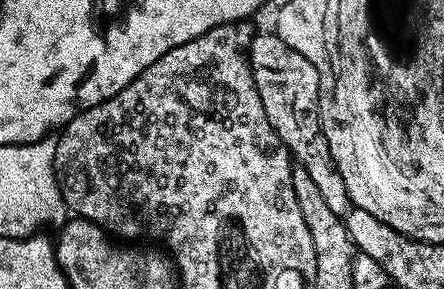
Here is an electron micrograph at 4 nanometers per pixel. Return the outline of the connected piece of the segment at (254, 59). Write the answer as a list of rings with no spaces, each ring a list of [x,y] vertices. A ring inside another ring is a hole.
[[[276,33],[269,35],[254,34],[249,41],[247,52],[249,68],[255,81],[255,89],[259,93],[259,101],[263,103],[263,113],[267,113],[267,121],[273,132],[281,139],[281,144],[289,150],[290,156],[307,169],[311,181],[315,181],[323,201],[331,208],[331,213],[344,217],[351,209],[347,185],[343,185],[343,177],[339,177],[339,169],[333,163],[333,158],[327,145],[327,137],[321,132],[321,118],[319,117],[319,73],[303,53],[291,49]]]

